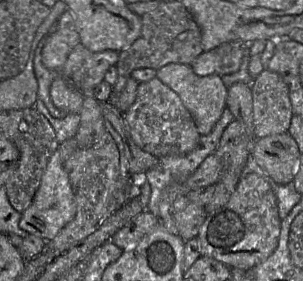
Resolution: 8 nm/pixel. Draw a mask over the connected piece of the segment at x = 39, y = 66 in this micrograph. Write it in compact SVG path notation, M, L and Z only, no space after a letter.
M56 20L49 29L48 33L41 39L37 49L35 51L35 57L33 62L34 74L38 82L38 93L37 97L41 100L49 113L56 119L65 118L68 113L58 109L51 100L50 87L52 82L61 77L60 70L51 70L44 66L42 63L42 50L45 44L49 41L49 38L57 31L59 21Z

